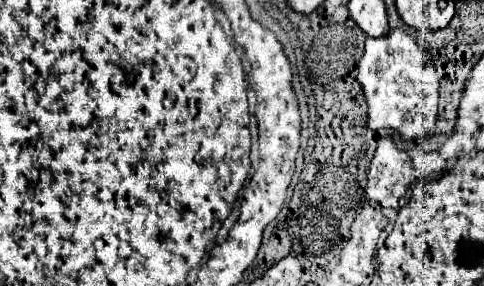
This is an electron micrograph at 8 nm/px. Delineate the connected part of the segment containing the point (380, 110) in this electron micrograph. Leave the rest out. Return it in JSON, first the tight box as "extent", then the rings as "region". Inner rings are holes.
{"extent":[359,31,439,141],"region":[[[389,31],[383,39],[367,39],[359,61],[359,75],[367,101],[367,129],[393,129],[409,141],[425,135],[437,123],[437,89],[439,77],[429,53],[405,31]]]}

